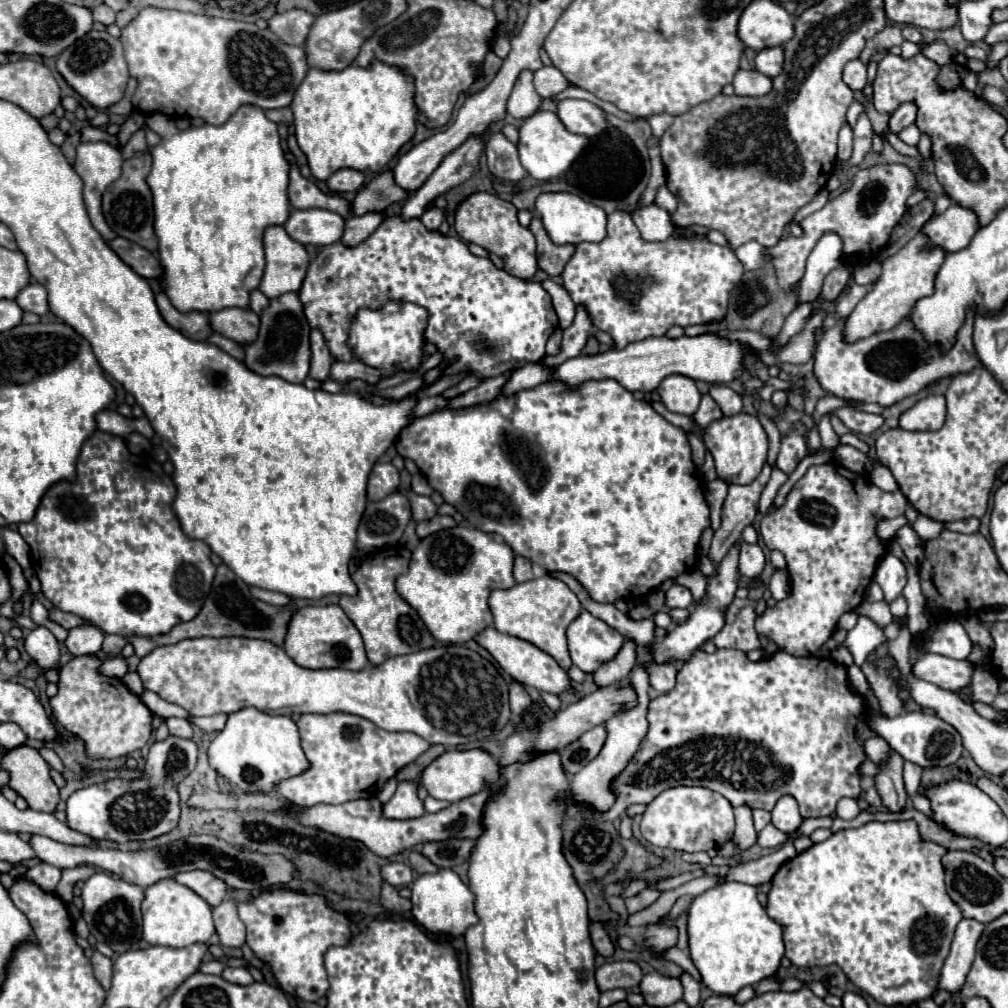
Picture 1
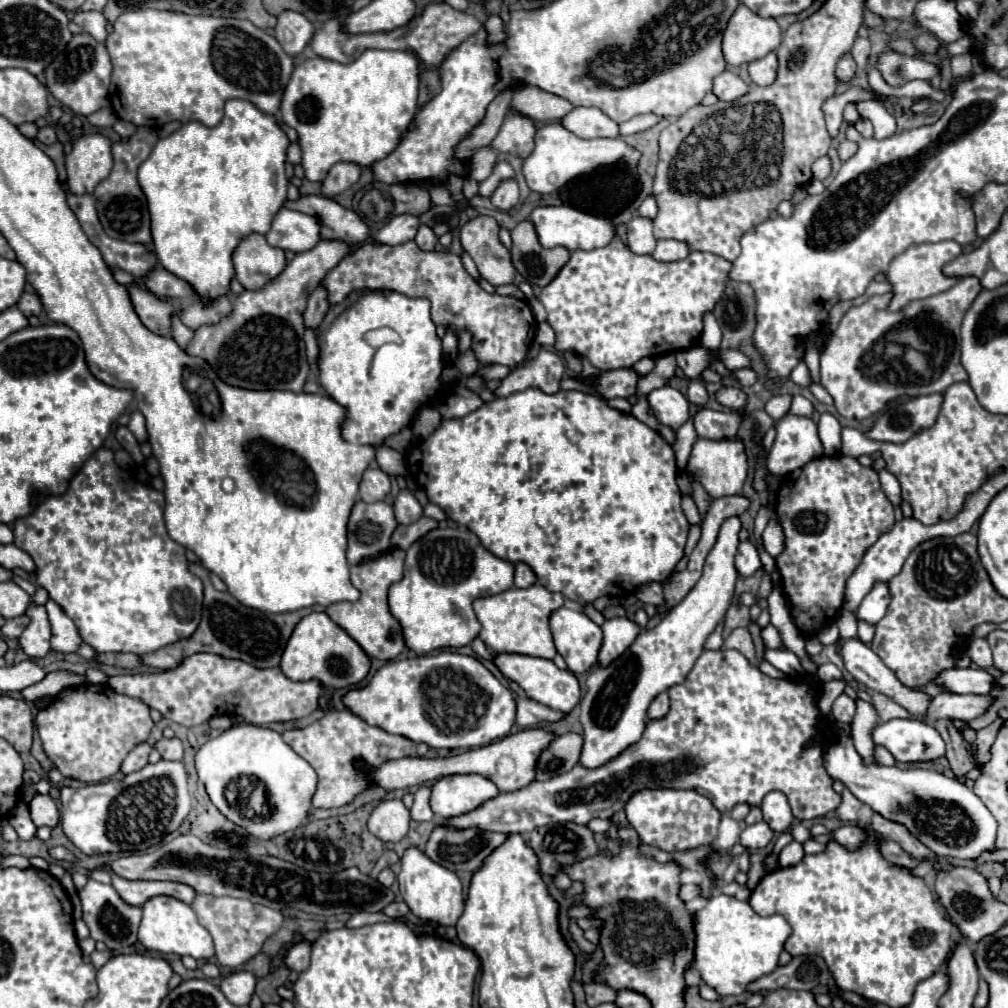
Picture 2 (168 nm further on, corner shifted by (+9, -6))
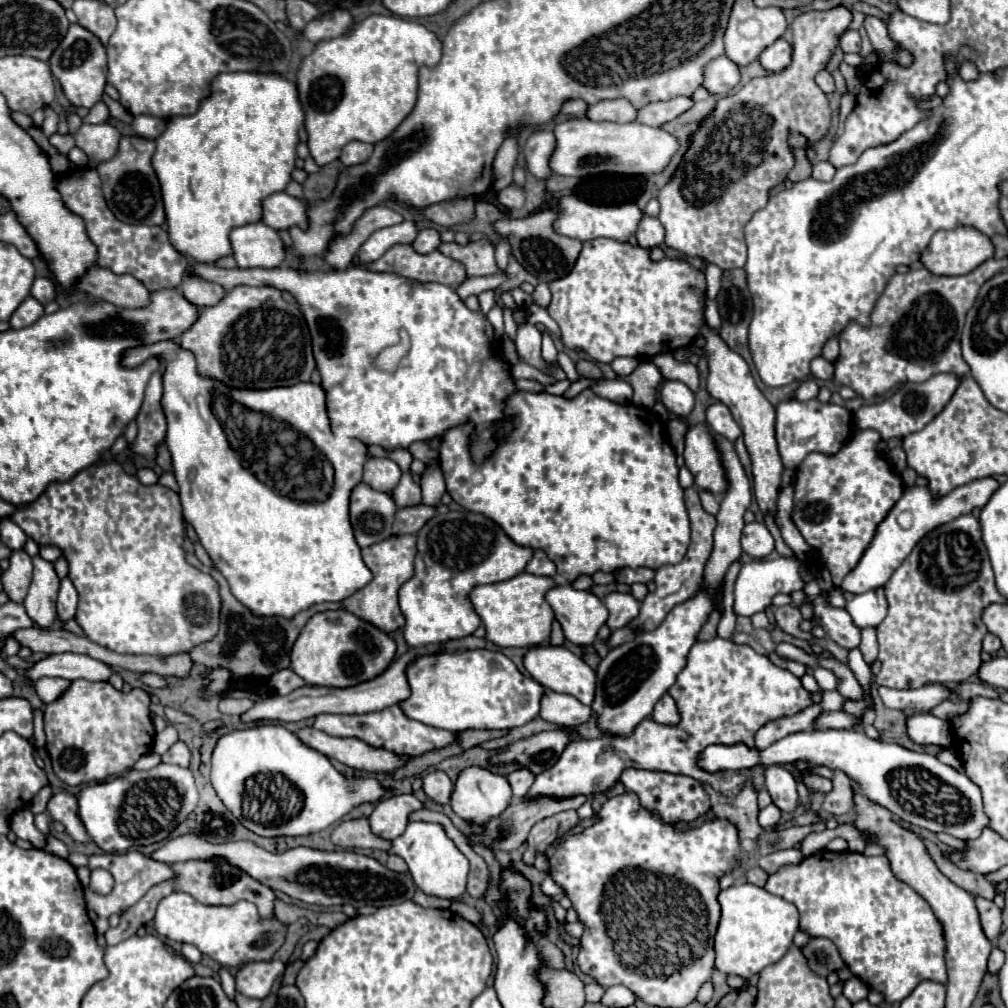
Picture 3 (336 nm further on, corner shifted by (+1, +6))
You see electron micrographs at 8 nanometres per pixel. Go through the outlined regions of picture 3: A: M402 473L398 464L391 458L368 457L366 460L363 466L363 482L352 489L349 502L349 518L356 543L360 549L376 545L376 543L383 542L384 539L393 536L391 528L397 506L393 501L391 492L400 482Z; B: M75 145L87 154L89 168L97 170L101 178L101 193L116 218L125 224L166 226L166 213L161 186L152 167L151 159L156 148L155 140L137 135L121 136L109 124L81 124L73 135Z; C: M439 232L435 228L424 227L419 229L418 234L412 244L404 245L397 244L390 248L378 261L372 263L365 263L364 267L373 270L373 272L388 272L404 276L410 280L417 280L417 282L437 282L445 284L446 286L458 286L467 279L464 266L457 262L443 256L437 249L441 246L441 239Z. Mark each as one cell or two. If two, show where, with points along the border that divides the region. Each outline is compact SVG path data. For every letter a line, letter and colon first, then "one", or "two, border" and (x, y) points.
A: two, border (363, 482), (374, 489), (390, 494)
B: two, border (121, 136), (114, 155), (106, 161), (101, 161), (94, 168)
C: two, border (410, 245), (419, 253), (428, 253), (437, 249)

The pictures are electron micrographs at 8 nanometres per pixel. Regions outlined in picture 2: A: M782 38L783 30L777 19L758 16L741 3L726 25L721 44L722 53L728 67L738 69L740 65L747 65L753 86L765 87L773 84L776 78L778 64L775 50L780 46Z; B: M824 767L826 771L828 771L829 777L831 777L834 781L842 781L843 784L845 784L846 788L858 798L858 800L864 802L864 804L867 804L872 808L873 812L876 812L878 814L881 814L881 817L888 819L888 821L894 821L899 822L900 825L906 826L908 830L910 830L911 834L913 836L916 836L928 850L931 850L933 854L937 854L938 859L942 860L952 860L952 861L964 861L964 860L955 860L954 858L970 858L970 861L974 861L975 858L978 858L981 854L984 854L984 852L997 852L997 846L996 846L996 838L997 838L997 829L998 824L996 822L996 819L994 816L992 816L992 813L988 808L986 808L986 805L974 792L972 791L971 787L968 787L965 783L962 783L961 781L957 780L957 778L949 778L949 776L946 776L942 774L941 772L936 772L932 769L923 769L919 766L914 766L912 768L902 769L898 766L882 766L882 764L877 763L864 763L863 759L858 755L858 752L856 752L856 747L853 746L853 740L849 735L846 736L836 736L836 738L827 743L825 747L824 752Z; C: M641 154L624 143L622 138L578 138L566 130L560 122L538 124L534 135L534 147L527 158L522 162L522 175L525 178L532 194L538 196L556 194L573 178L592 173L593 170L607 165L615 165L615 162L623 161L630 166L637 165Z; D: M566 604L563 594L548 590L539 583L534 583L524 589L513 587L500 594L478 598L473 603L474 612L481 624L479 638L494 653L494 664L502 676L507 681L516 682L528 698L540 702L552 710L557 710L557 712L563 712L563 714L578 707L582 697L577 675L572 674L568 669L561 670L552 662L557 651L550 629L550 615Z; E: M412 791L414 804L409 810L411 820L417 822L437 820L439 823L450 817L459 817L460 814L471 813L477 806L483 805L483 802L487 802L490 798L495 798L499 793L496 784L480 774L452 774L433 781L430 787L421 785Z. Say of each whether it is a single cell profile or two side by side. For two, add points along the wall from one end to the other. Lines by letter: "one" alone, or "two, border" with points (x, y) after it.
A: two, border (774, 51), (770, 51), (766, 55), (746, 64)
B: one
C: one
D: two, border (494, 653), (502, 651), (522, 653), (552, 660)
E: two, border (430, 787), (428, 802), (436, 819)

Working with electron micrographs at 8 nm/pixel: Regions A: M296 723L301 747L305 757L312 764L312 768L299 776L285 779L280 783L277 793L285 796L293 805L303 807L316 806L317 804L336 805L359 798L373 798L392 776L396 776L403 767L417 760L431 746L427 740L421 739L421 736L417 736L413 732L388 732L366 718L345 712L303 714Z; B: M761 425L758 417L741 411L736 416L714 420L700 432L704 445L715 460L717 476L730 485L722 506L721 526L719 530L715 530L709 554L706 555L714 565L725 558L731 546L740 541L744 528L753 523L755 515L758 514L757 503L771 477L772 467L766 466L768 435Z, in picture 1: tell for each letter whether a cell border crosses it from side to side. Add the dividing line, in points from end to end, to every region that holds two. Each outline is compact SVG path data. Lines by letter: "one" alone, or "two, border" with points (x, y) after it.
A: one
B: two, border (765, 465), (749, 483), (730, 485)

